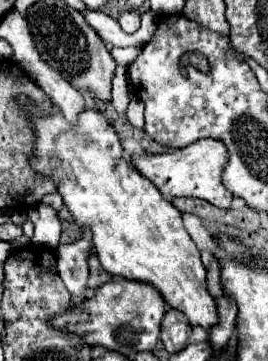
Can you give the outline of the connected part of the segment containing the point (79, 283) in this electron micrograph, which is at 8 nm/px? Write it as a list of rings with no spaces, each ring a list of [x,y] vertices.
[[[84,235],[78,243],[56,247],[56,269],[66,289],[72,295],[84,297],[88,281],[88,253],[92,247],[92,237]]]

